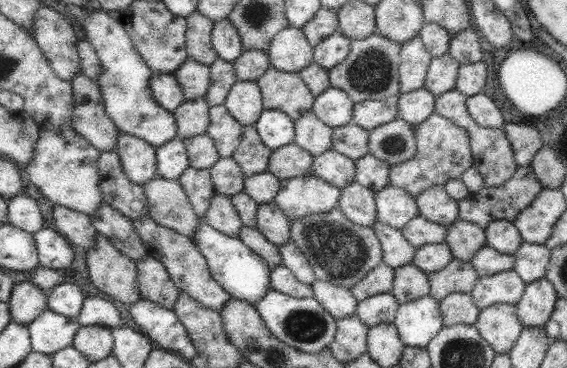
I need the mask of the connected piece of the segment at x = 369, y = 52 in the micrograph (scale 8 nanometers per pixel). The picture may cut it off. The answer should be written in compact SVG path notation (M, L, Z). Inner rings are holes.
M379 32L373 33L368 38L353 40L348 58L342 64L328 70L331 86L347 91L355 103L400 96L402 52L403 43L394 42Z

